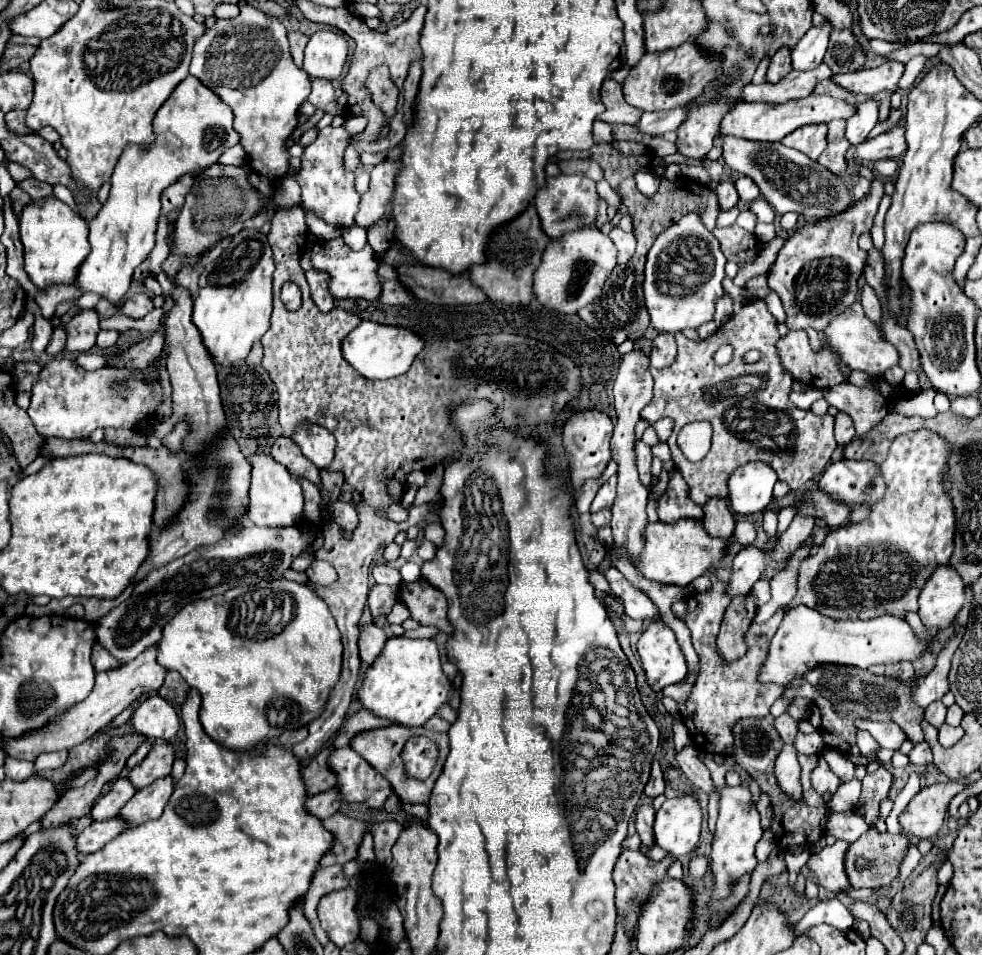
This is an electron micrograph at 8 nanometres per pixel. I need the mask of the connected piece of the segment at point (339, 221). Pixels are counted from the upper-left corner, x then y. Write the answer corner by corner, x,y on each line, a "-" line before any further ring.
325,127
319,131
319,137
305,147
301,159
301,169
297,173
297,183
301,187
303,207
313,209
325,223
335,227
353,227
355,215
359,211
361,195
355,189
355,171
345,171
343,153
353,135
345,127

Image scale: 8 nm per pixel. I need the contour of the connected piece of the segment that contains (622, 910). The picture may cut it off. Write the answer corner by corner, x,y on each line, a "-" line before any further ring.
625,849
615,865
613,881
617,887
617,913
627,919
627,931
633,939
637,909
641,901
651,893
651,885
665,877
667,867
675,861
675,857
665,857
661,861
651,861
641,851

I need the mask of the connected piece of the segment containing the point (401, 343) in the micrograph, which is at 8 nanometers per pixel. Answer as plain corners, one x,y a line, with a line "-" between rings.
361,321
361,325
345,337
343,357
355,371
359,371
367,379
391,379
391,377
403,375
411,367
415,357
423,351
423,347
425,347
425,341
407,327

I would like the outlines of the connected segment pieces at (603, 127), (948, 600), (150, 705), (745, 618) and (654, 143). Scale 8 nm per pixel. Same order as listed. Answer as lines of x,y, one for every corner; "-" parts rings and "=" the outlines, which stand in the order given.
595,121
593,135
595,135
597,143
611,143
613,141
613,137
611,137
611,125
603,123
603,121
=
939,567
919,595
919,617
927,629
947,629
965,603
965,583
951,567
=
156,694
135,709
131,715
131,725
135,731
145,733
147,737
173,741
179,731
179,717
173,705
=
751,595
733,599
731,605
727,607
721,621
721,631
717,635
717,647
725,661
735,661
745,655
747,647
743,641
743,635
749,629
755,613
757,613
757,607
=
655,135
655,137
651,137
649,149
651,149
655,155
659,155
659,157
663,157
663,155
671,155
671,153
677,151
673,143
669,143
669,141
663,139
663,135

